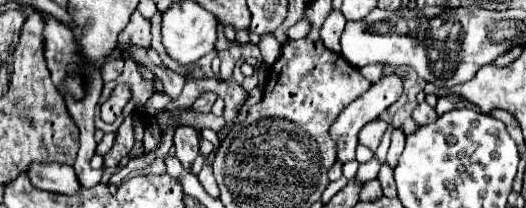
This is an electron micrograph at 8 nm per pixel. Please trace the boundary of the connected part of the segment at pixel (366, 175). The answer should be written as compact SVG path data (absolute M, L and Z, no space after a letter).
M373 157L371 161L367 161L367 163L359 165L357 179L359 179L361 183L365 183L365 181L369 181L369 179L375 179L375 177L377 177L377 173L379 173L379 169L381 169L381 165L383 165L383 163L381 163L377 157Z

